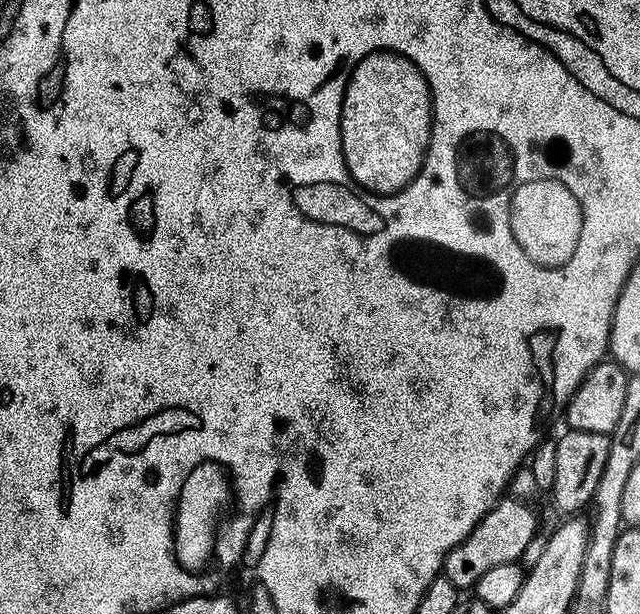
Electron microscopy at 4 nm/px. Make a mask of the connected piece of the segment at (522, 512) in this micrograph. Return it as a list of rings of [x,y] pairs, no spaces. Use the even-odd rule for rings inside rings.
[[[503,497],[495,503],[484,518],[452,549],[446,554],[446,565],[444,574],[452,585],[460,589],[473,588],[488,569],[496,569],[496,565],[513,563],[521,560],[522,554],[530,547],[530,542],[534,539],[534,534],[538,531],[538,519],[534,516],[534,511],[529,502],[522,502],[519,499]]]

